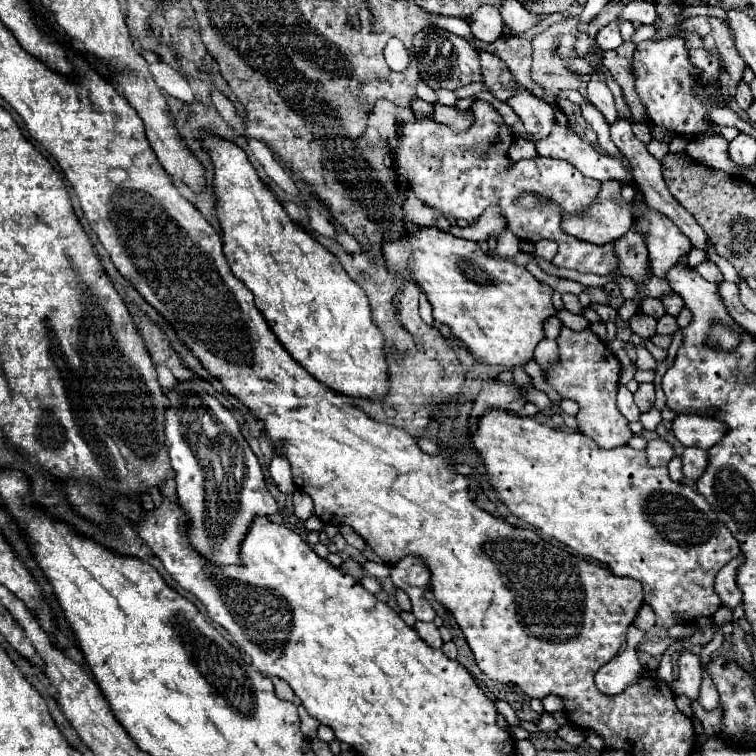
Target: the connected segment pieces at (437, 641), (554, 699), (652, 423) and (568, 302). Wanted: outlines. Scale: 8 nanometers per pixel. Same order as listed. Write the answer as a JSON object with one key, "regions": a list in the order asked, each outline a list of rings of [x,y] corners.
{"regions":[[[[416,622],[414,630],[418,632],[418,636],[432,648],[440,648],[442,646],[442,638],[438,634],[438,628],[432,622]]],[[[550,695],[542,700],[545,712],[551,714],[564,709],[564,702],[560,697]]],[[[650,408],[646,414],[642,414],[640,422],[642,422],[642,426],[644,426],[646,430],[654,430],[654,428],[656,428],[656,424],[658,424],[658,422],[662,422],[660,410],[658,410],[658,408]]],[[[564,294],[562,300],[564,300],[564,308],[570,310],[572,314],[582,314],[582,312],[584,312],[584,306],[580,304],[578,296],[574,296],[574,294]]]]}

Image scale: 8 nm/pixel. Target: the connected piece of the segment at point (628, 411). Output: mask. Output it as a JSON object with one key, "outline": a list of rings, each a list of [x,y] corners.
{"outline":[[[620,386],[620,388],[618,388],[618,410],[622,412],[622,416],[624,416],[628,422],[634,422],[634,420],[640,418],[640,410],[638,410],[638,406],[634,404],[632,392],[630,392],[626,386]]]}

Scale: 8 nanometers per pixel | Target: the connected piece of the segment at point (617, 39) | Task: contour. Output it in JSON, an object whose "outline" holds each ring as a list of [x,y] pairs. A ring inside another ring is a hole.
{"outline":[[[610,22],[608,26],[604,26],[598,32],[598,44],[600,44],[602,50],[616,50],[622,42],[624,40],[620,36],[620,30],[618,30],[618,24],[616,22]]]}

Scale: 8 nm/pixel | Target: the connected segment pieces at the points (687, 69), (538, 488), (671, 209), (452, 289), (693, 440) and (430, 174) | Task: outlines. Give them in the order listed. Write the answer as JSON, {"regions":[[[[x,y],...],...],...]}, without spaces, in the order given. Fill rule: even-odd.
{"regions":[[[[666,38],[666,40],[646,40],[636,46],[634,52],[634,76],[636,76],[636,88],[638,94],[648,110],[648,116],[654,126],[664,126],[668,130],[674,130],[676,134],[682,134],[684,138],[694,138],[702,134],[714,134],[712,130],[706,130],[708,122],[704,118],[706,110],[710,106],[702,104],[694,94],[692,86],[698,84],[694,66],[688,60],[688,52],[682,38]],[[686,94],[686,98],[682,96]]],[[[490,410],[482,416],[472,444],[498,498],[514,516],[570,546],[576,554],[606,564],[616,576],[638,580],[644,588],[646,604],[650,604],[656,614],[656,626],[670,628],[674,624],[694,622],[702,616],[712,618],[722,606],[720,596],[714,592],[714,578],[722,566],[740,554],[740,544],[726,524],[720,526],[716,510],[702,494],[688,484],[672,482],[666,466],[650,466],[644,450],[630,446],[606,450],[580,432],[554,430],[532,418],[502,410]]],[[[618,118],[618,122],[614,122],[614,124],[610,126],[610,136],[612,136],[612,142],[616,144],[616,148],[620,150],[620,154],[622,154],[624,158],[628,158],[628,162],[630,162],[630,166],[632,166],[632,170],[634,170],[634,182],[636,182],[636,186],[644,192],[646,204],[648,204],[650,208],[654,208],[654,210],[666,214],[666,216],[690,238],[690,242],[692,242],[694,248],[700,248],[700,250],[706,252],[706,260],[708,260],[708,236],[706,236],[706,232],[698,226],[698,222],[694,220],[694,216],[692,216],[684,206],[680,206],[680,204],[676,202],[676,198],[668,192],[666,182],[664,182],[664,178],[662,178],[662,166],[660,166],[660,162],[658,162],[654,156],[650,156],[650,152],[646,150],[646,144],[642,144],[642,142],[632,134],[632,124],[630,124],[628,120],[624,120],[624,118]]],[[[420,228],[416,236],[402,236],[396,244],[384,244],[384,260],[388,268],[398,276],[412,276],[414,282],[426,292],[428,302],[432,304],[434,318],[454,332],[466,348],[474,354],[478,364],[500,364],[506,368],[524,366],[532,360],[536,344],[544,338],[544,320],[554,316],[552,306],[552,288],[536,280],[524,266],[506,262],[502,258],[492,258],[480,250],[476,242],[462,240],[450,232],[438,228]]],[[[680,414],[674,420],[672,432],[684,446],[696,446],[696,448],[708,450],[722,440],[722,436],[728,432],[728,428],[718,418]]],[[[478,100],[472,108],[474,112],[474,124],[468,128],[468,132],[454,132],[444,124],[438,124],[434,118],[414,120],[410,124],[400,124],[400,140],[398,140],[398,154],[394,158],[398,176],[408,178],[410,190],[424,200],[430,206],[436,206],[446,216],[452,216],[456,220],[466,220],[468,224],[474,224],[476,216],[484,212],[484,208],[492,202],[500,204],[508,228],[520,238],[538,242],[542,238],[554,238],[558,242],[558,252],[554,256],[556,266],[572,268],[578,272],[614,272],[616,270],[616,256],[614,246],[594,246],[586,244],[582,240],[574,240],[574,236],[566,236],[560,230],[560,218],[562,212],[578,212],[586,204],[594,200],[598,194],[600,182],[612,180],[616,176],[616,182],[622,186],[632,182],[632,172],[622,160],[614,160],[612,156],[598,154],[592,144],[584,142],[576,132],[570,130],[570,126],[554,124],[548,138],[542,138],[538,142],[538,154],[546,158],[532,158],[532,160],[518,160],[512,162],[508,158],[508,148],[512,142],[512,130],[502,122],[502,116],[486,102]],[[532,192],[540,200],[544,200],[542,206],[536,206],[532,210],[524,210],[516,206],[516,200],[520,194]]]]}

